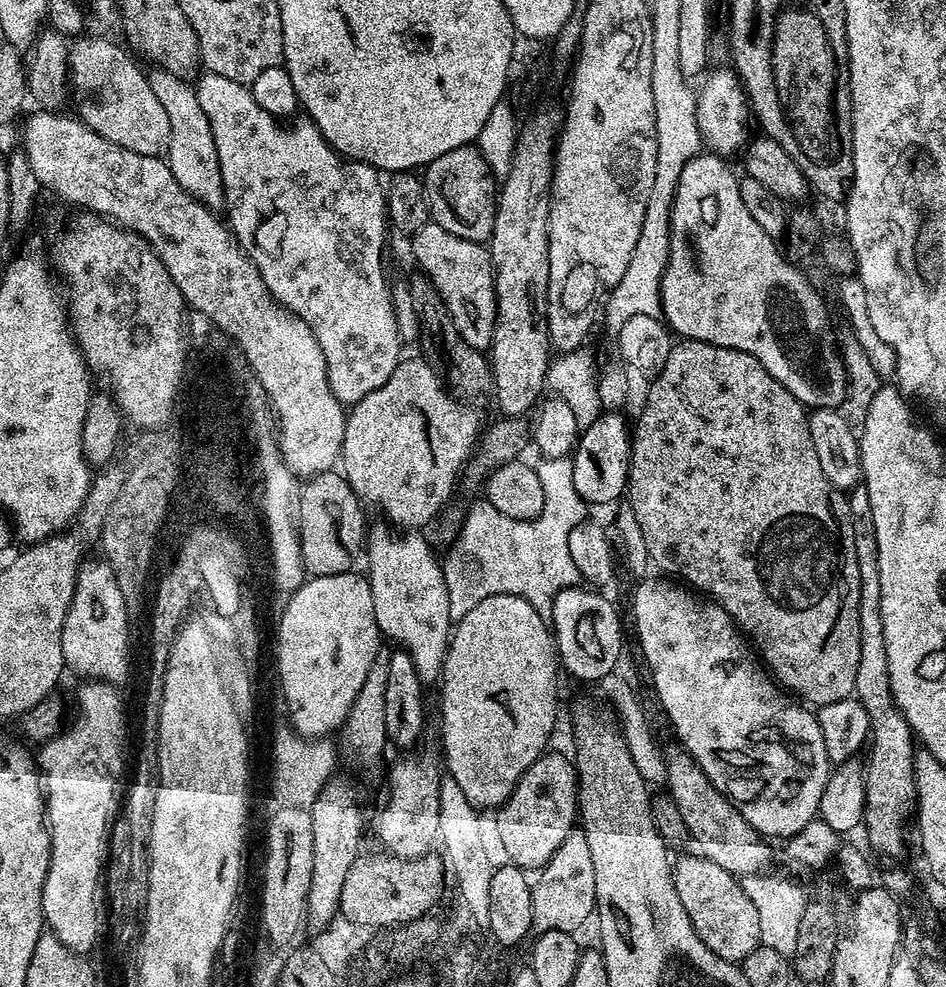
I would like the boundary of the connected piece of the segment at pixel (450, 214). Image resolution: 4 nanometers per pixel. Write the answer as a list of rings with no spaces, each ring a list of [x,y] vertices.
[[[463,144],[461,148],[455,148],[442,154],[442,158],[434,158],[434,162],[430,162],[423,169],[422,179],[424,181],[424,193],[428,196],[432,211],[431,223],[442,226],[442,230],[446,230],[458,238],[466,238],[475,244],[491,241],[498,207],[498,180],[493,175],[486,158],[476,146]]]

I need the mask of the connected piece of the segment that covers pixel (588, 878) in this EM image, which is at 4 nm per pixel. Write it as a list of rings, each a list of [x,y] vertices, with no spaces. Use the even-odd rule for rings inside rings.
[[[573,830],[560,847],[555,850],[553,857],[546,862],[544,868],[539,869],[537,880],[531,881],[532,905],[532,932],[539,934],[546,930],[562,930],[563,932],[579,933],[579,928],[587,922],[596,911],[596,891],[594,890],[594,862],[590,859],[590,845],[586,842],[583,830]]]

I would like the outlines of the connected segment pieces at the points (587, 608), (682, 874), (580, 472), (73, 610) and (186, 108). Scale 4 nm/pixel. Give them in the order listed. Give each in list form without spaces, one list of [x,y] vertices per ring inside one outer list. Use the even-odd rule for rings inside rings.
[[[579,585],[561,590],[555,596],[550,622],[559,661],[573,679],[597,683],[617,669],[622,654],[620,649],[624,646],[620,616],[603,593]]]
[[[697,854],[684,856],[680,861],[677,859],[672,877],[678,898],[682,898],[682,906],[686,906],[686,914],[690,914],[698,938],[702,938],[718,958],[743,962],[750,950],[761,947],[758,909],[747,898],[737,877]]]
[[[616,410],[601,411],[597,420],[583,429],[571,457],[574,485],[588,506],[612,503],[615,505],[615,500],[619,496],[623,497],[628,487],[633,433],[630,431],[629,421],[627,424],[620,414]]]
[[[107,562],[85,563],[76,579],[74,598],[62,626],[62,654],[65,665],[89,681],[102,680],[106,684],[121,686],[128,680],[132,656],[128,653],[128,621],[126,602],[118,590],[114,571]]]
[[[156,66],[147,73],[151,90],[155,97],[166,108],[170,122],[170,142],[166,153],[166,162],[178,178],[178,184],[182,190],[186,190],[199,204],[213,210],[225,207],[224,183],[220,173],[218,162],[218,150],[214,146],[214,134],[210,130],[210,118],[206,118],[206,110],[196,97],[196,89],[185,77],[175,76],[173,72],[165,72],[163,68]]]

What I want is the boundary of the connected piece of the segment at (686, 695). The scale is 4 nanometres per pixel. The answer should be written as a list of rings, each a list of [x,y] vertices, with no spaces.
[[[649,575],[649,576],[648,576],[648,577],[647,577],[647,578],[644,578],[644,579],[648,579],[648,578],[649,578],[649,580],[644,580],[644,581],[642,581],[642,582],[641,582],[641,584],[640,584],[640,585],[638,585],[638,586],[637,586],[637,588],[636,588],[636,589],[634,589],[634,590],[633,590],[633,592],[632,592],[632,620],[633,620],[633,622],[634,622],[634,623],[636,623],[636,636],[637,636],[637,638],[638,638],[638,639],[640,639],[640,648],[641,648],[641,650],[642,650],[642,651],[644,651],[644,660],[645,660],[645,662],[646,662],[646,663],[648,663],[648,668],[649,668],[649,670],[650,670],[650,671],[652,671],[652,684],[653,684],[653,686],[654,686],[654,687],[656,687],[656,696],[657,696],[657,698],[658,698],[658,699],[660,699],[660,704],[661,704],[661,706],[662,706],[662,707],[664,707],[664,712],[665,712],[665,714],[666,714],[666,715],[668,715],[668,720],[669,720],[669,722],[670,722],[670,723],[672,723],[672,728],[673,728],[673,730],[674,730],[674,731],[676,731],[676,736],[677,736],[677,738],[678,738],[678,739],[680,739],[680,744],[679,744],[679,747],[680,747],[680,748],[681,748],[681,749],[683,749],[683,751],[686,751],[686,752],[688,752],[688,753],[689,753],[689,755],[691,755],[691,756],[693,756],[693,758],[694,758],[694,759],[696,759],[696,762],[697,762],[697,764],[698,764],[698,766],[700,766],[700,767],[701,767],[701,769],[702,769],[702,770],[703,770],[703,771],[704,771],[704,772],[705,772],[705,774],[706,774],[706,776],[707,776],[707,777],[708,777],[708,778],[709,778],[709,780],[710,780],[710,782],[712,782],[712,783],[713,783],[713,785],[714,785],[714,786],[715,786],[715,787],[716,787],[716,788],[717,788],[717,790],[718,790],[718,791],[720,791],[720,792],[721,792],[721,794],[723,794],[723,795],[724,795],[724,796],[726,796],[726,797],[728,797],[728,799],[730,799],[730,800],[731,800],[731,801],[732,801],[732,802],[733,802],[733,803],[734,803],[734,804],[735,804],[735,805],[736,805],[736,808],[737,808],[737,810],[739,810],[739,811],[740,811],[740,812],[741,812],[741,814],[743,814],[743,815],[744,815],[744,816],[745,816],[745,818],[746,818],[746,822],[748,822],[748,823],[750,823],[750,824],[752,824],[752,826],[753,826],[753,828],[754,828],[754,830],[756,830],[756,831],[758,831],[758,832],[760,832],[760,835],[761,835],[761,836],[763,836],[763,837],[765,837],[765,838],[773,838],[773,837],[772,837],[772,836],[781,836],[781,838],[787,838],[787,837],[790,837],[790,836],[793,836],[793,835],[794,835],[794,834],[798,834],[798,833],[799,833],[799,832],[800,832],[800,831],[802,831],[802,830],[803,830],[803,829],[804,829],[804,828],[805,828],[805,826],[806,826],[806,825],[808,825],[808,824],[809,824],[809,822],[810,822],[810,821],[812,821],[812,820],[814,820],[814,819],[817,819],[817,816],[818,816],[818,813],[819,813],[819,810],[820,810],[820,803],[821,803],[821,802],[822,802],[822,790],[826,790],[826,782],[827,782],[827,781],[828,781],[828,774],[829,774],[829,771],[830,771],[830,761],[829,761],[829,758],[828,758],[828,755],[827,755],[827,754],[826,754],[826,742],[825,742],[825,741],[824,741],[824,735],[823,735],[823,734],[822,734],[822,730],[821,730],[821,729],[820,729],[820,723],[819,723],[819,722],[818,722],[818,721],[817,721],[817,720],[816,720],[816,712],[815,712],[815,711],[812,711],[812,710],[809,710],[809,709],[808,709],[808,708],[807,708],[807,707],[805,707],[805,705],[804,705],[804,704],[803,704],[803,703],[801,703],[801,701],[800,701],[800,700],[799,700],[799,699],[796,699],[796,698],[793,698],[793,697],[792,697],[792,696],[791,696],[791,695],[789,695],[789,693],[788,693],[788,692],[787,692],[787,691],[785,691],[785,689],[784,689],[784,688],[783,688],[783,687],[781,687],[781,685],[780,685],[780,684],[779,684],[779,683],[777,683],[777,681],[776,681],[776,680],[775,680],[775,679],[773,679],[773,677],[772,677],[772,676],[771,676],[771,675],[769,675],[769,673],[768,673],[768,672],[767,672],[767,671],[766,671],[766,668],[765,668],[765,665],[764,665],[764,664],[763,664],[763,663],[761,663],[761,661],[760,661],[760,660],[759,660],[759,659],[758,659],[758,656],[757,656],[757,653],[756,653],[756,652],[755,652],[755,651],[754,651],[754,648],[753,648],[753,645],[752,645],[752,644],[751,644],[751,643],[749,643],[749,641],[748,641],[748,640],[747,640],[747,639],[746,639],[746,637],[745,637],[745,635],[744,635],[744,633],[743,633],[743,632],[741,632],[741,631],[740,631],[740,629],[739,629],[739,628],[737,628],[737,626],[736,626],[736,622],[735,622],[735,620],[733,620],[733,619],[732,619],[732,615],[730,615],[730,614],[729,614],[729,613],[728,613],[728,612],[726,612],[726,611],[724,611],[724,607],[723,607],[723,606],[721,606],[721,604],[718,604],[718,603],[715,603],[715,602],[713,602],[713,601],[712,601],[712,600],[711,600],[711,599],[708,599],[708,598],[705,598],[705,597],[704,597],[704,596],[703,596],[703,595],[700,595],[700,594],[697,594],[697,593],[696,593],[696,592],[695,592],[695,591],[692,591],[692,590],[689,590],[689,589],[688,589],[688,588],[687,588],[687,587],[685,587],[685,585],[684,585],[684,584],[683,584],[683,583],[680,583],[680,582],[677,582],[677,581],[676,581],[676,580],[675,580],[675,579],[672,579],[672,578],[661,578],[661,577],[660,577],[660,576],[659,576],[659,575],[656,575],[656,576],[657,576],[657,577],[656,577],[656,576],[652,576],[652,577],[651,577],[651,576],[652,576],[652,575]]]

